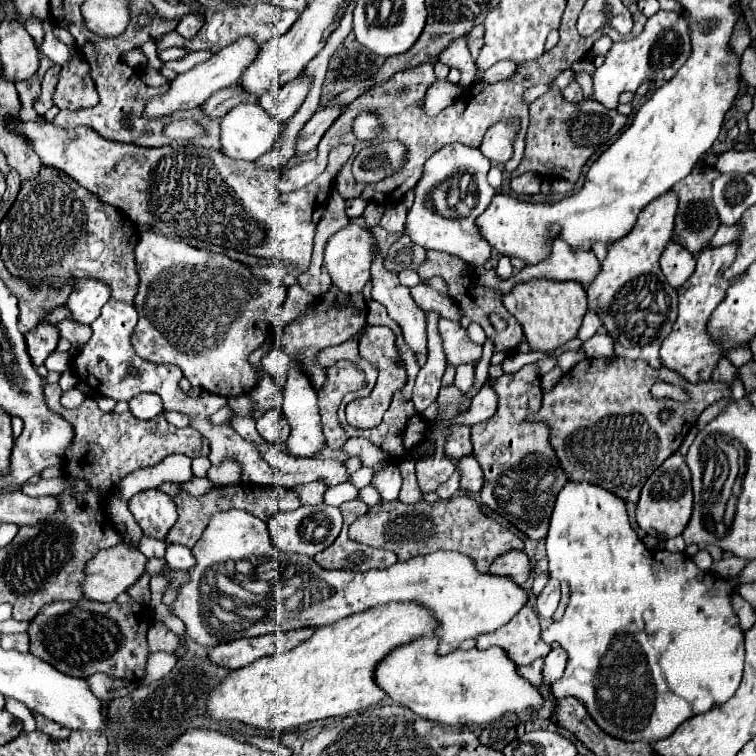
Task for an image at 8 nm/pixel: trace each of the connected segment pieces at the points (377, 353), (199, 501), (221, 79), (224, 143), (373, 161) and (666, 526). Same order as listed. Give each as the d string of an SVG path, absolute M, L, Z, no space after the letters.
M383 326L365 328L363 340L361 340L361 352L363 352L365 360L379 366L379 378L377 378L373 392L367 398L356 399L347 404L347 422L355 428L371 430L381 422L381 418L383 418L385 410L389 408L395 392L399 392L407 384L407 372L405 372L405 366L399 362L399 352L395 346L395 334L391 332L391 328L383 328Z
M233 484L233 486L219 486L219 488L213 488L209 494L201 496L201 498L193 498L189 496L185 490L179 492L179 496L174 499L177 506L177 512L179 514L175 526L169 530L167 534L167 542L169 544L181 544L181 546L187 546L187 548L193 548L195 542L201 538L203 530L207 528L209 520L213 514L221 512L221 510L231 510L231 508L239 508L239 510L245 510L261 520L267 520L271 514L279 512L279 510L297 510L301 504L295 496L295 492L287 490L287 488L267 488L267 486L257 486L257 484Z
M243 36L243 40L239 40L239 44L231 44L227 48L223 48L221 52L213 54L207 62L203 64L197 64L195 68L191 68L189 72L185 74L179 74L169 90L161 96L151 96L145 104L145 110L143 110L143 118L145 120L155 120L155 118L163 118L163 116L171 116L175 112L181 112L181 110L191 110L191 108L199 108L213 92L217 90L223 90L227 86L233 86L239 76L243 74L243 70L247 68L247 64L251 64L251 58L255 58L259 52L259 48L255 48L255 44L251 44L251 40L247 40Z
M239 104L239 106L231 108L221 118L219 126L221 126L221 134L219 134L221 136L221 152L235 160L257 160L267 150L271 150L271 146L279 138L279 132L283 130L283 124L271 120L267 116L267 112L263 112L263 108L259 108L259 104Z
M399 140L371 144L355 156L353 176L359 182L381 182L403 168L405 154L407 148Z
M675 452L675 456L669 456L645 482L639 502L637 502L637 510L635 510L637 524L649 536L675 538L687 526L687 520L691 518L691 508L693 508L691 472L689 472L683 456L679 456L679 452Z

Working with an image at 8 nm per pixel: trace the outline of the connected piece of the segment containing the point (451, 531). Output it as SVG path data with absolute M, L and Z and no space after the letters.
M469 496L441 500L435 504L383 502L379 508L369 508L365 516L357 518L349 526L349 538L373 548L393 550L401 562L413 556L423 556L437 550L461 552L475 562L475 568L481 574L487 572L487 568L491 566L491 560L495 560L497 556L509 550L523 550L523 542L515 534L511 534L505 526L485 516L479 504Z

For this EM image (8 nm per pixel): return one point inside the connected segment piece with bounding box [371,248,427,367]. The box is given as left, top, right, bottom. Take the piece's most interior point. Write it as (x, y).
(387, 290)

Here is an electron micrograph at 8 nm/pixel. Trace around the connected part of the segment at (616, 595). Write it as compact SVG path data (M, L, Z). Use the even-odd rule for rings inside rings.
M567 482L565 488L559 492L557 496L557 502L555 502L555 508L553 508L553 516L551 516L551 524L549 524L549 534L545 538L547 542L547 558L549 558L549 576L551 578L557 578L557 580L567 580L569 584L569 604L567 604L567 610L565 610L565 616L559 620L559 622L553 622L549 628L545 628L541 632L541 638L545 640L547 644L551 642L559 642L565 652L567 652L567 668L565 668L565 674L561 680L557 680L551 690L557 698L563 698L563 696L575 696L579 698L591 718L611 736L619 738L619 740L627 740L627 742L635 742L635 740L643 740L647 744L655 742L655 740L663 740L667 736L671 736L671 732L675 732L675 728L679 724L683 724L687 718L701 714L701 712L707 712L719 704L725 704L733 694L735 690L739 688L739 682L741 682L741 676L743 676L743 656L745 656L745 650L743 650L743 630L739 626L739 618L733 610L733 594L737 592L737 588L717 576L713 576L711 572L703 572L699 570L691 558L687 558L685 554L675 554L675 552L667 552L665 550L665 556L663 556L663 562L661 562L661 554L653 554L651 550L645 548L645 544L637 538L637 534L633 532L633 528L629 526L629 520L627 520L627 510L625 510L625 502L599 488L599 486L593 486L593 484L587 484L587 482ZM599 664L603 664L603 680L595 680L595 672L599 672ZM609 670L613 670L613 688L611 688L611 680L609 680Z

